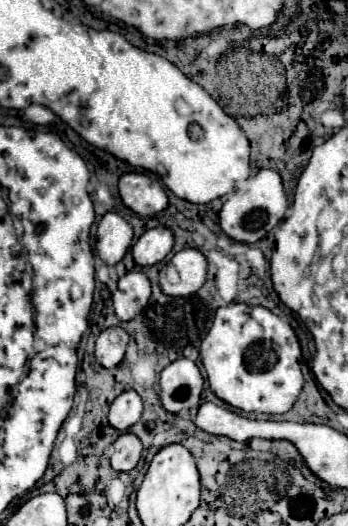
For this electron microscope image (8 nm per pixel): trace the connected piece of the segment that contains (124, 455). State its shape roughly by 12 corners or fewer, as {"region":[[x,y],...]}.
{"region":[[127,432],[113,442],[111,466],[129,472],[137,466],[143,444]]}

